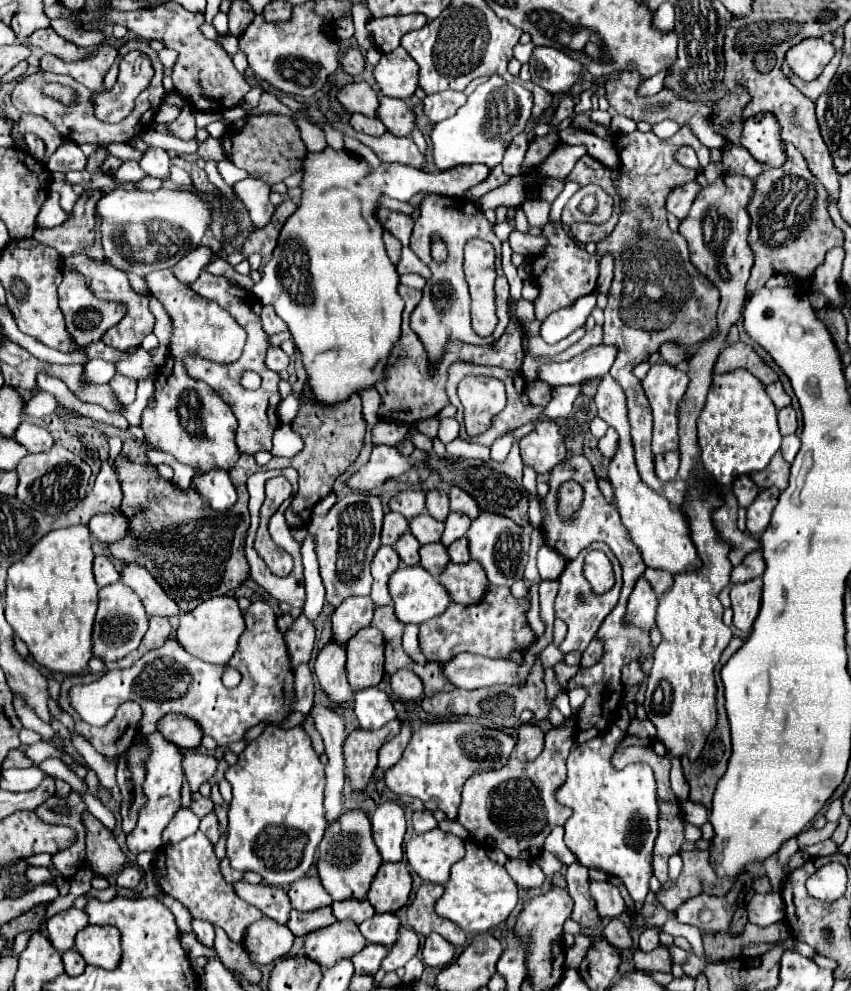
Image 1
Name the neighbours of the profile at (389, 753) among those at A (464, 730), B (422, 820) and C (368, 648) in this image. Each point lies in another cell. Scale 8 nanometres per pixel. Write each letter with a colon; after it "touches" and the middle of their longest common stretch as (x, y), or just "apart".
A: touches (402, 753)
B: apart
C: apart

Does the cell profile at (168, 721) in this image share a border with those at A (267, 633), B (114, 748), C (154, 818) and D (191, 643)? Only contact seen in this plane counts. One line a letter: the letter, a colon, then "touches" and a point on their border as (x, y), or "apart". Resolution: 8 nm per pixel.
A: touches (181, 714)
B: apart
C: touches (169, 741)
D: apart

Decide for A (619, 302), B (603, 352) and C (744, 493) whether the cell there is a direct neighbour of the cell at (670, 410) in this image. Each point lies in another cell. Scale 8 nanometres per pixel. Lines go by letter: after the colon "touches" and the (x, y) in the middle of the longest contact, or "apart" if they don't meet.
A: touches (651, 415)
B: apart
C: apart

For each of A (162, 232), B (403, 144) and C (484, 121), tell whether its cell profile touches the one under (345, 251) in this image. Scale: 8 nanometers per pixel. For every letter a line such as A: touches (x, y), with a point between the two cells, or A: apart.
A: apart
B: touches (404, 165)
C: touches (468, 163)

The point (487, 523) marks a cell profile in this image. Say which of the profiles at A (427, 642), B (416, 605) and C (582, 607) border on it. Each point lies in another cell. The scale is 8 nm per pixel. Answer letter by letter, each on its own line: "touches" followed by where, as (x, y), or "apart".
A: touches (499, 586)
B: apart
C: apart

